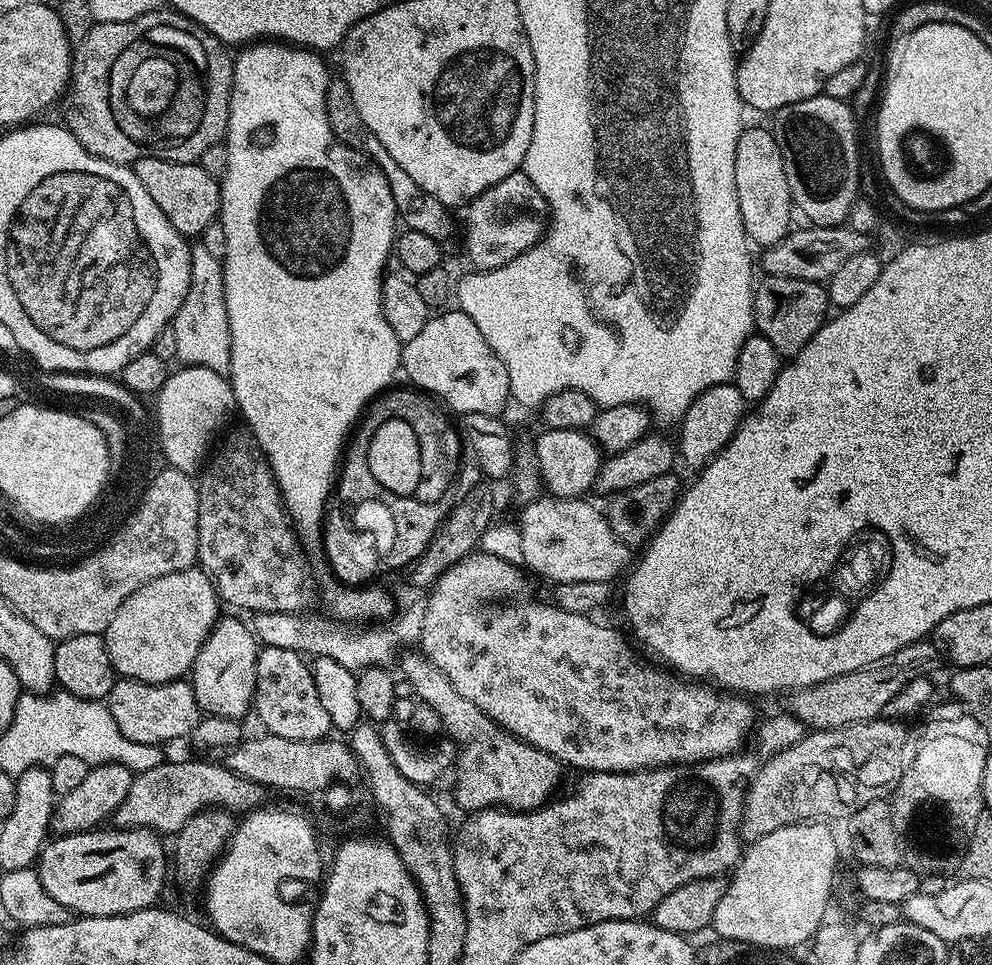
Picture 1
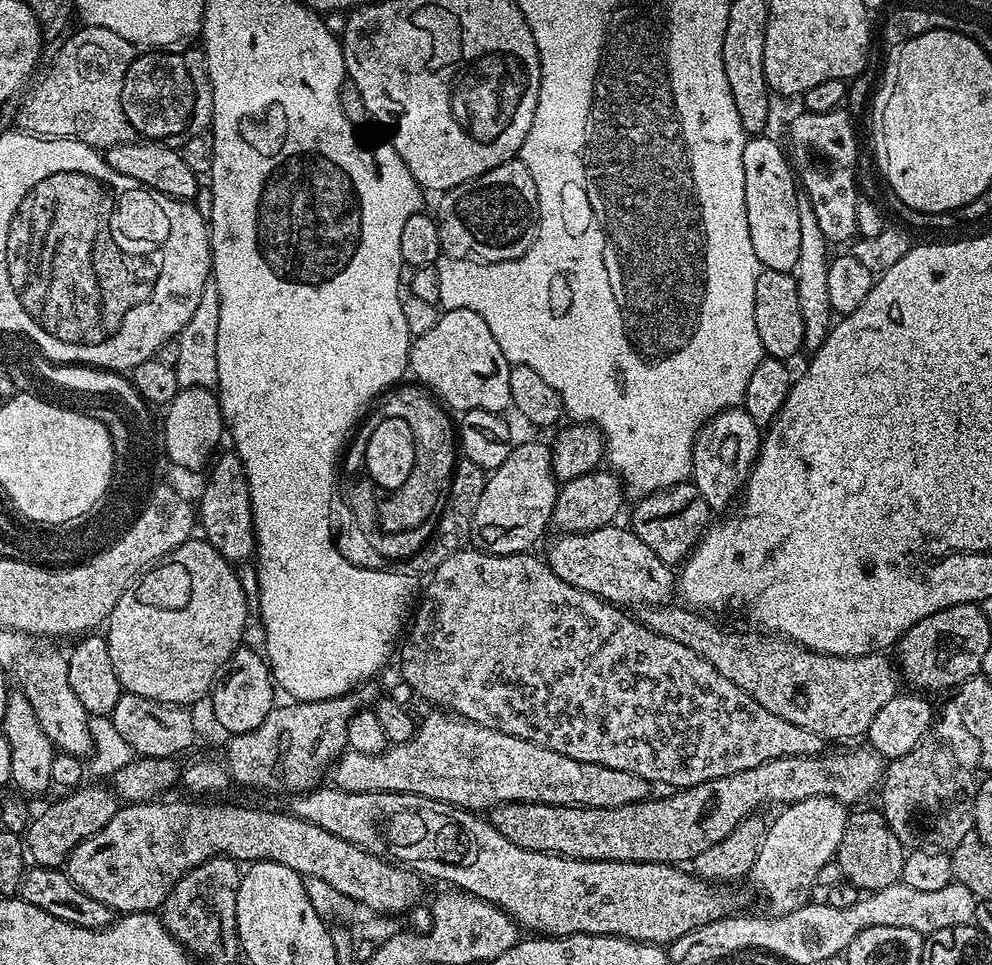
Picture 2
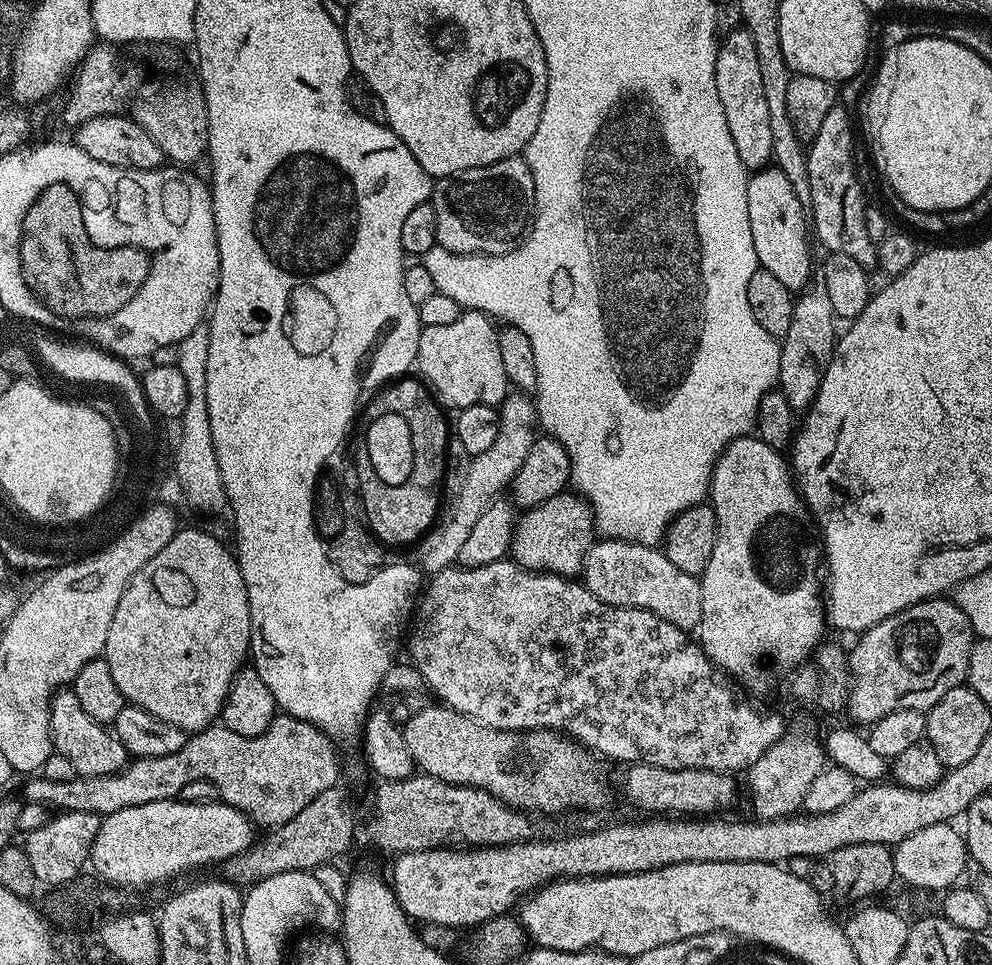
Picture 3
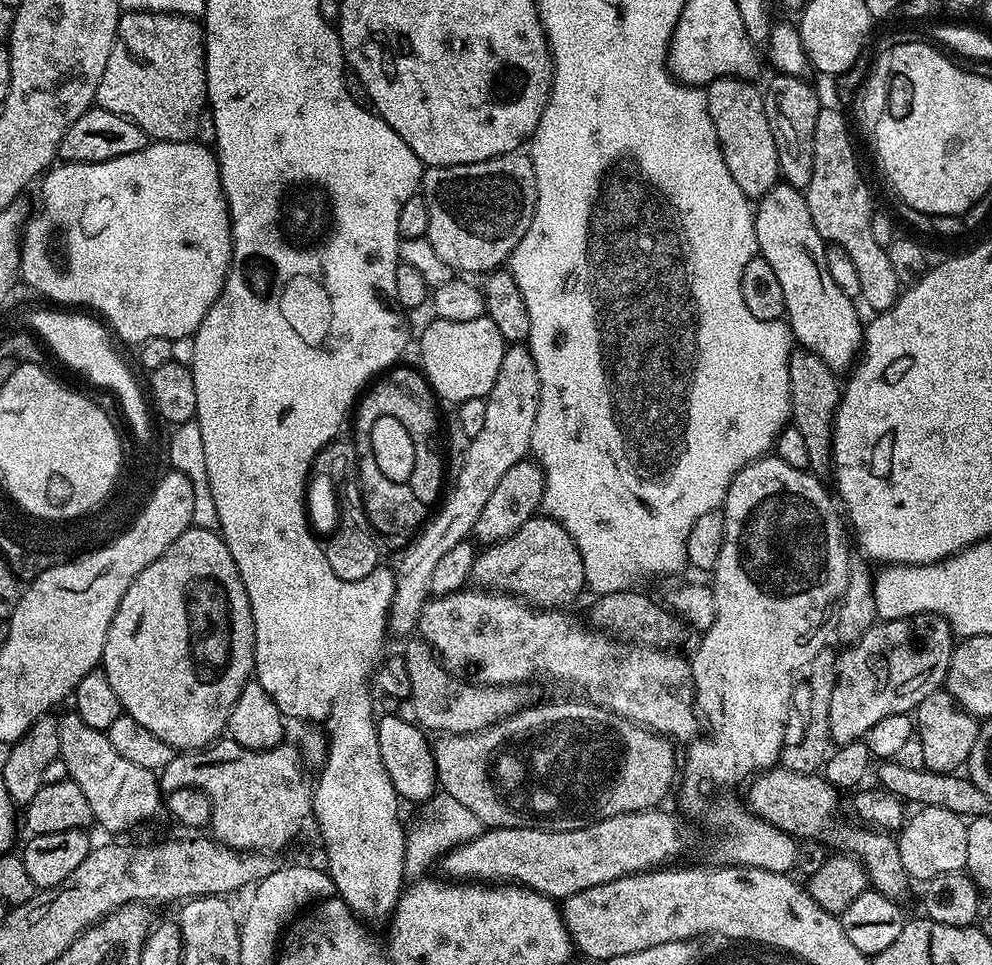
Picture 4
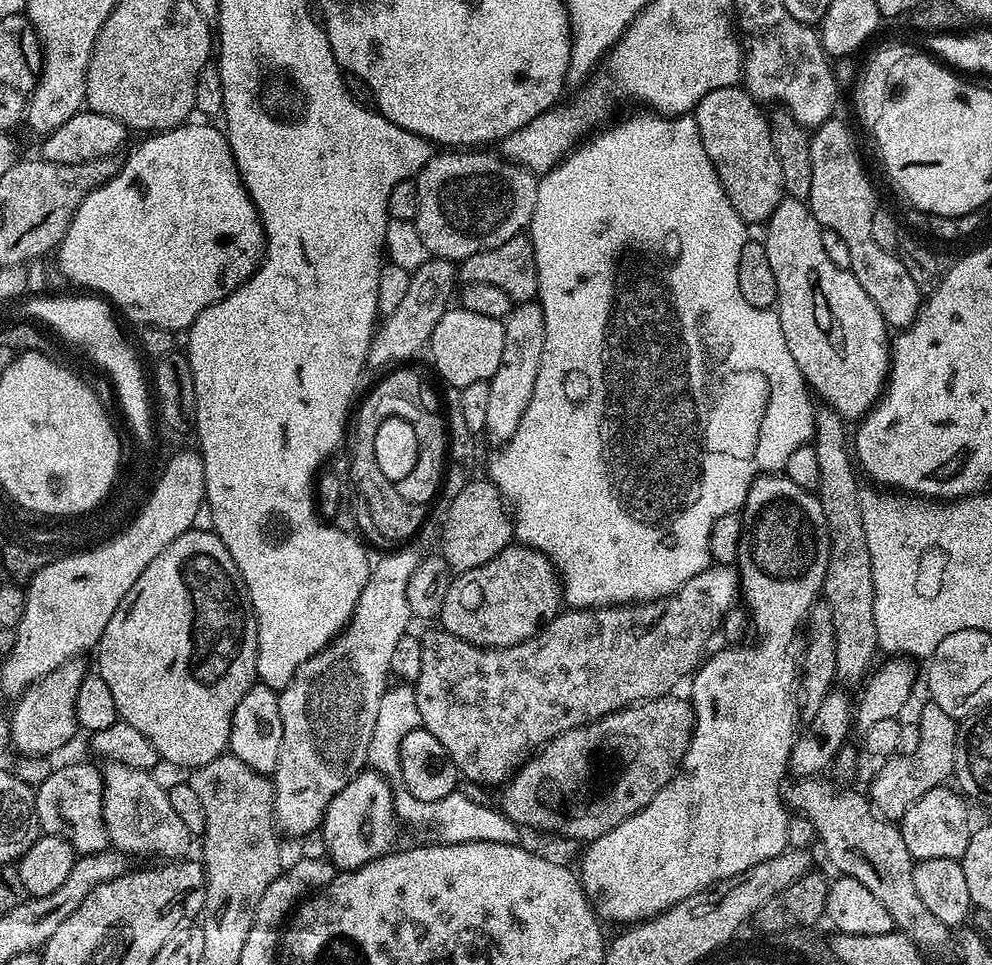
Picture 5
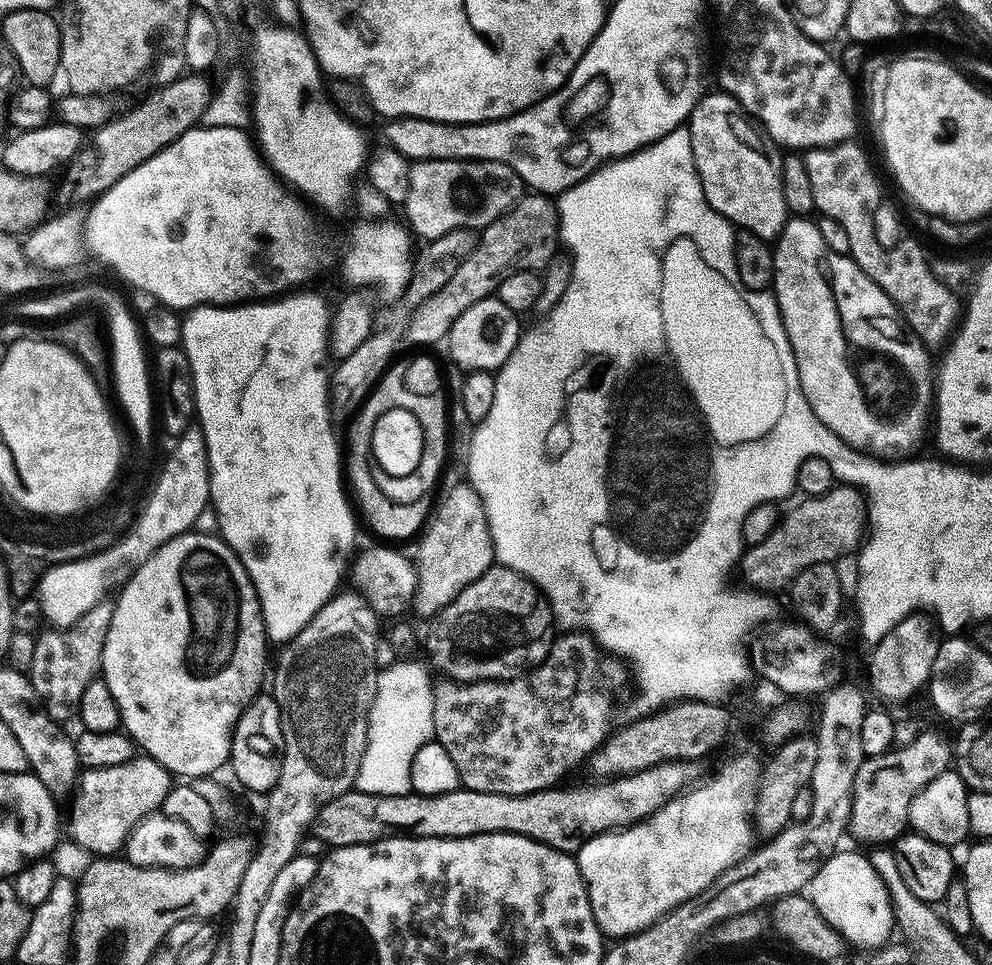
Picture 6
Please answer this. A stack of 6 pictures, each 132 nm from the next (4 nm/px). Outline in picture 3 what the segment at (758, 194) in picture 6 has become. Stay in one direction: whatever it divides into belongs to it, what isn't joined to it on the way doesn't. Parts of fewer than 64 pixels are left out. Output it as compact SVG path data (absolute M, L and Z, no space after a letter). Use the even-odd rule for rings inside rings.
M737 28L737 32L720 40L716 49L718 98L722 98L726 126L730 126L738 158L742 158L745 168L759 170L772 160L774 142L770 135L770 110L766 106L766 90L762 86L762 69L758 66L758 49L754 47L754 38L750 38L747 28Z

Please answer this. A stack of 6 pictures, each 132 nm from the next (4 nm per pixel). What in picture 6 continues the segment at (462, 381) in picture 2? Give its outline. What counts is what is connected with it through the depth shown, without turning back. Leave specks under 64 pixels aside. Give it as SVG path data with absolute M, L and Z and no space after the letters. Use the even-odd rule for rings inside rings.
M495 295L487 296L482 302L474 302L470 310L465 310L454 326L450 326L446 347L448 347L448 360L465 373L491 372L495 373L510 358L514 346L518 346L522 335L520 328L521 317L506 302L497 300Z

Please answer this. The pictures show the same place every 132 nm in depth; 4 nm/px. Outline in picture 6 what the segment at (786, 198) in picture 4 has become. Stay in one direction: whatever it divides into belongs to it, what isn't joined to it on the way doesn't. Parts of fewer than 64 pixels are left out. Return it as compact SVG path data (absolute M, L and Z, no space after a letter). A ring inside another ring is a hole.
M790 218L784 223L784 229L780 231L780 237L774 242L774 274L772 275L772 288L776 298L776 304L780 307L780 317L784 323L784 329L788 335L788 341L794 354L794 362L798 366L798 378L802 394L806 394L806 402L814 410L817 421L823 424L829 433L832 432L840 439L841 445L849 448L857 448L860 452L871 453L881 458L908 458L912 452L924 440L926 424L932 416L932 360L928 357L929 349L912 335L906 327L901 315L896 311L896 303L864 273L864 271L852 261L852 257L830 250L826 246L826 238L822 238L820 225L812 218Z

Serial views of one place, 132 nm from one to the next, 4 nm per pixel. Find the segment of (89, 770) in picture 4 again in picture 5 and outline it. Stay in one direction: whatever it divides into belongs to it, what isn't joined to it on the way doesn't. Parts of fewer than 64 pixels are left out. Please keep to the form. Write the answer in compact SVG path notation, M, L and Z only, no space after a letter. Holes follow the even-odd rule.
M111 762L102 768L104 781L104 825L108 831L111 847L129 857L164 856L160 858L180 858L194 843L194 837L178 814L170 807L168 788L160 785L152 777L151 771L131 768Z

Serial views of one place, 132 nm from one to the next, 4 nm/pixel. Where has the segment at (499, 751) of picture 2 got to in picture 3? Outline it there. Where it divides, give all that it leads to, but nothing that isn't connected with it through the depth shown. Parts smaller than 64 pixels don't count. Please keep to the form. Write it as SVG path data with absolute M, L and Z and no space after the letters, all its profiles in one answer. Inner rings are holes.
M629 764L624 772L624 796L644 814L712 814L715 808L728 808L736 800L736 784L727 772L714 770L666 770L662 766Z

